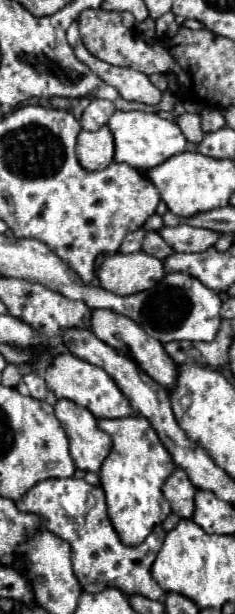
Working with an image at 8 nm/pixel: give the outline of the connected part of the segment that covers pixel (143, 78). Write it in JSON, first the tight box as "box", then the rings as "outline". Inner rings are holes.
{"box":[68,20,162,104],"outline":[[[74,20],[72,26],[68,28],[68,42],[74,48],[74,54],[78,60],[82,60],[94,74],[98,74],[106,84],[114,86],[122,98],[142,102],[142,104],[158,104],[162,98],[160,88],[156,88],[150,78],[138,70],[132,68],[120,68],[112,66],[108,62],[98,60],[94,54],[86,50],[78,36],[78,22]]]}

